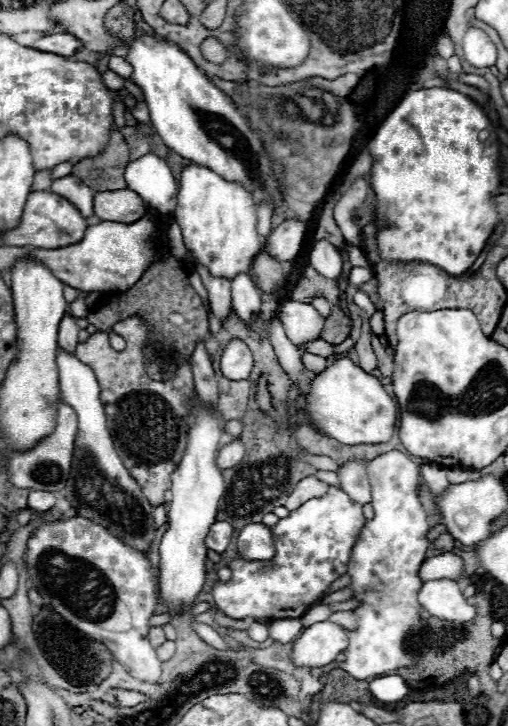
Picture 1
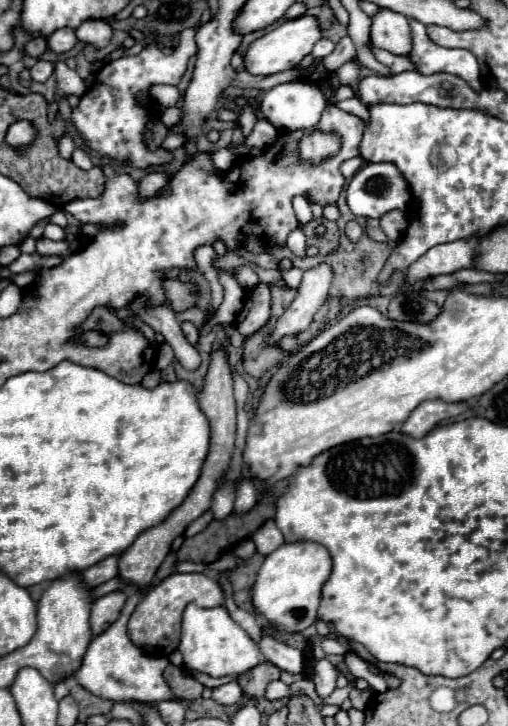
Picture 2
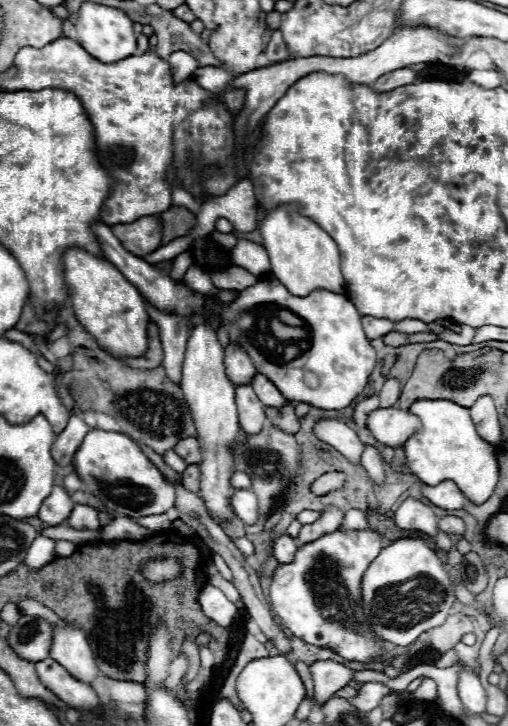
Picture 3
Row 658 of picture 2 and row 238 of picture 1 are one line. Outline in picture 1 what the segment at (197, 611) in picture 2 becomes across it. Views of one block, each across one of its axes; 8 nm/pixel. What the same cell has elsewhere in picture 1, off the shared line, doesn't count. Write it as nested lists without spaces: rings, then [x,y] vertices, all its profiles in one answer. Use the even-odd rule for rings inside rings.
[[[192,162],[180,174],[178,206],[174,218],[182,228],[184,244],[214,276],[234,278],[234,274],[250,272],[250,258],[264,246],[264,238],[256,232],[256,202],[248,188],[230,182],[206,166]]]

